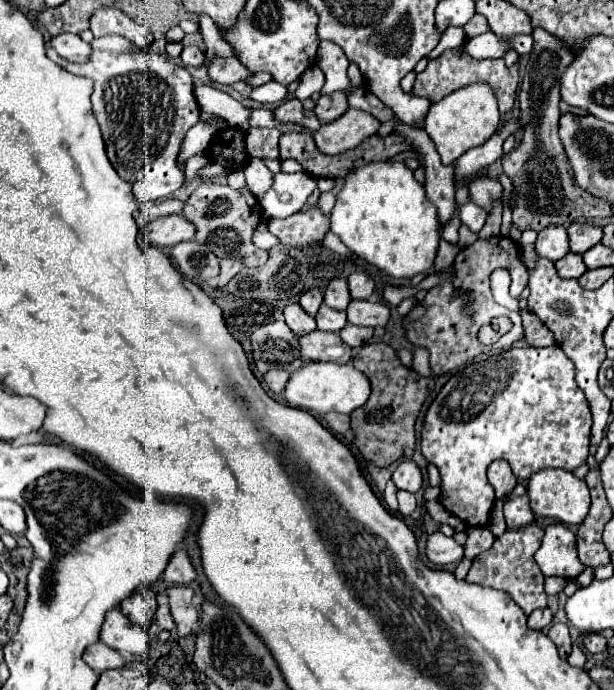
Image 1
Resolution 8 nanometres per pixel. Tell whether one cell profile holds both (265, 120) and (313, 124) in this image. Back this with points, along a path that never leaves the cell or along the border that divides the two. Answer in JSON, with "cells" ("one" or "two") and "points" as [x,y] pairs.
{"cells":"two","points":[[272,111],[272,119],[274,119],[274,121],[282,123],[282,125],[299,125],[302,126],[305,130]]}

